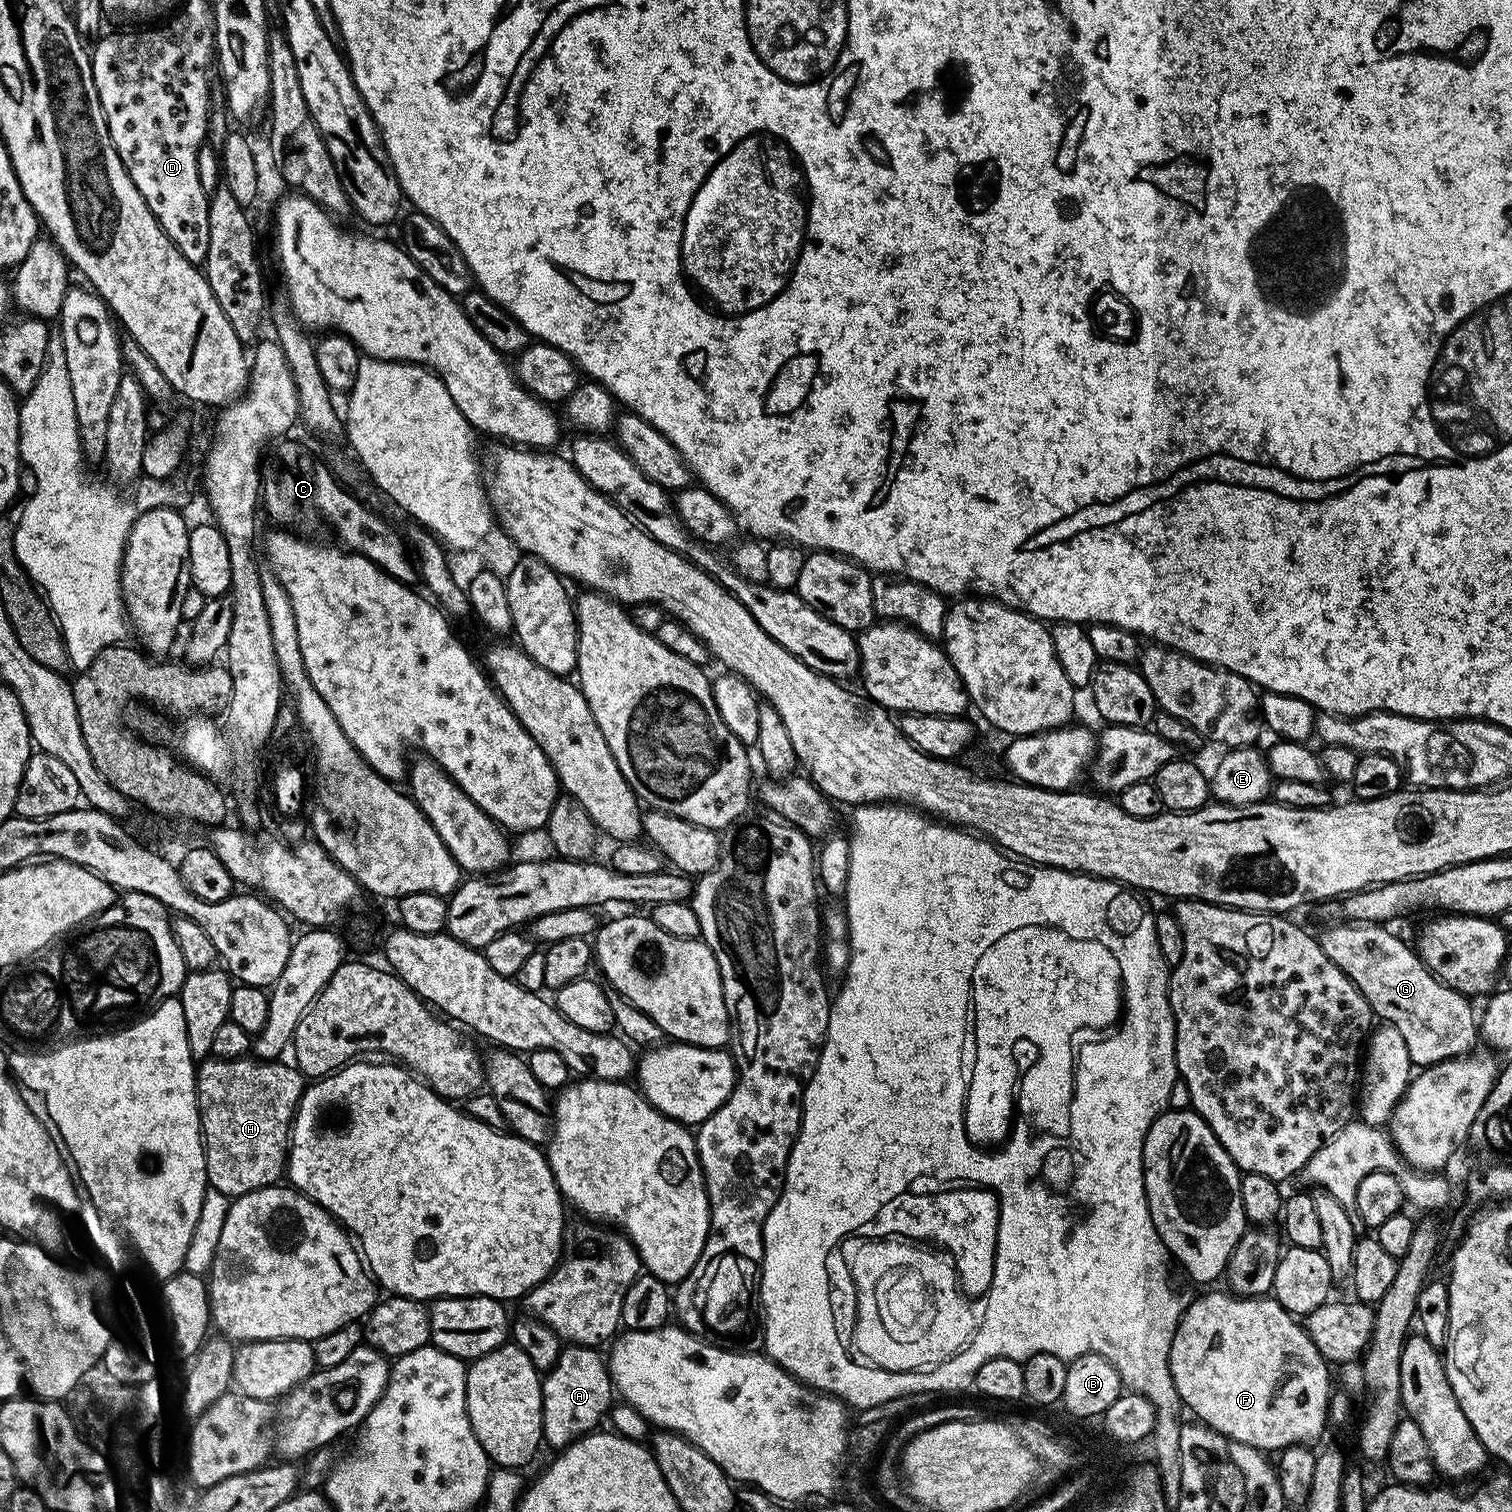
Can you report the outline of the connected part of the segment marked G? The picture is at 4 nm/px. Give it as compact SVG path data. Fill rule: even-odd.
M1336 922L1318 939L1326 958L1354 982L1354 986L1366 998L1373 1013L1380 1016L1385 1025L1391 1026L1402 1034L1402 1042L1406 1042L1406 1050L1410 1054L1413 1065L1427 1066L1443 1060L1454 1060L1458 1056L1469 1055L1478 1044L1478 1016L1472 1013L1473 1001L1469 997L1455 992L1446 986L1420 961L1419 955L1411 943L1399 940L1387 927L1378 924L1353 924Z

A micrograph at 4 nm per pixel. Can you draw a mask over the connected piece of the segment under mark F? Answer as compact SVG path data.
M1223 1291L1208 1292L1205 1296L1198 1297L1193 1304L1189 1303L1184 1309L1184 1316L1180 1319L1180 1325L1174 1336L1170 1352L1170 1374L1174 1378L1174 1386L1178 1390L1183 1407L1187 1411L1189 1408L1196 1415L1193 1417L1199 1423L1208 1425L1223 1436L1230 1437L1231 1440L1237 1440L1251 1448L1259 1448L1265 1454L1279 1454L1295 1444L1311 1445L1313 1443L1311 1440L1318 1439L1323 1434L1324 1427L1329 1427L1330 1424L1328 1407L1332 1401L1334 1385L1332 1385L1332 1376L1328 1373L1329 1361L1324 1359L1318 1346L1314 1346L1303 1323L1282 1307L1276 1299L1263 1296L1238 1296L1231 1291Z

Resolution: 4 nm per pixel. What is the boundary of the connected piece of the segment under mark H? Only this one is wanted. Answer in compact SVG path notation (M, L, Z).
M209 1058L199 1061L196 1069L196 1104L200 1108L200 1130L204 1138L204 1161L208 1175L208 1187L222 1190L230 1198L257 1192L260 1188L271 1188L281 1183L288 1163L288 1146L292 1135L292 1119L296 1116L296 1103L302 1098L306 1087L306 1077L299 1068L291 1063L277 1062L274 1060L258 1060L255 1058Z

